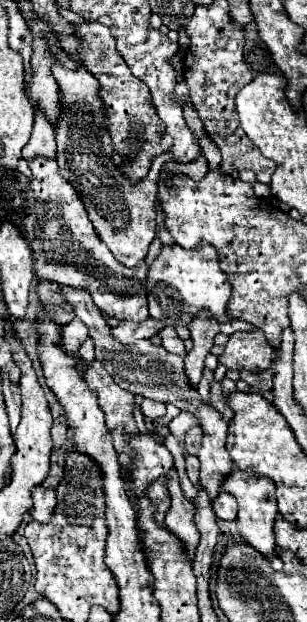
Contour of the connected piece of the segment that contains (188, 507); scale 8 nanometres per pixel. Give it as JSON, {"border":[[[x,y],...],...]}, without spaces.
{"border":[[[175,467],[165,477],[167,477],[169,497],[171,497],[169,513],[165,513],[165,525],[173,535],[177,535],[183,541],[187,553],[193,555],[197,549],[197,543],[199,543],[199,531],[195,527],[195,521],[193,521],[195,505],[183,495]]]}

